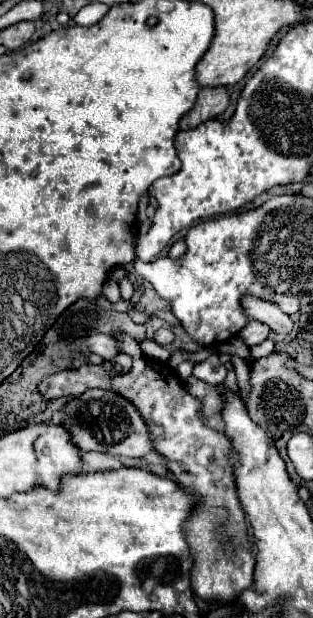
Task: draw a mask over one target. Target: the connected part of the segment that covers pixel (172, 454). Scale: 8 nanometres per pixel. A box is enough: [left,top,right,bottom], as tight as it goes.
[37,332,255,602]

